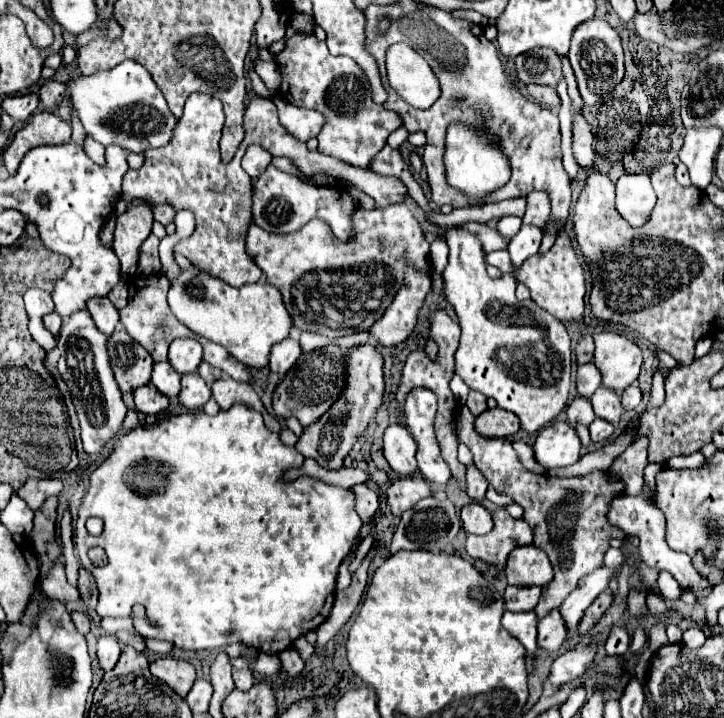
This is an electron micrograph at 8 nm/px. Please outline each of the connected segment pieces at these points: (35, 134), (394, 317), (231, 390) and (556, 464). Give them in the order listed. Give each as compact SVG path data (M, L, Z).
M54 112L34 114L16 134L4 152L4 164L10 174L16 174L24 154L36 146L44 144L66 144L70 140L72 128L66 120Z
M410 268L406 272L406 284L400 288L394 304L386 308L384 316L370 328L374 342L382 348L392 348L404 342L418 324L418 312L430 292L430 276Z
M220 378L212 384L212 396L216 398L216 402L220 404L222 410L230 408L232 404L240 402L240 404L246 404L254 410L258 410L262 416L264 416L264 422L266 426L272 430L272 432L278 432L280 430L280 424L274 416L270 416L262 404L262 400L258 398L258 394L254 392L254 388L250 384L244 384L244 382L236 382L232 378Z
M556 420L548 428L544 428L534 444L534 458L544 468L560 468L570 466L580 460L582 444L578 434L562 420Z

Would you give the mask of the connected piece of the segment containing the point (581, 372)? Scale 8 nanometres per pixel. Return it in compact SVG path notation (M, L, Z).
M582 364L576 370L576 388L578 394L584 398L590 398L596 388L600 386L600 372L598 368L594 368L594 364Z

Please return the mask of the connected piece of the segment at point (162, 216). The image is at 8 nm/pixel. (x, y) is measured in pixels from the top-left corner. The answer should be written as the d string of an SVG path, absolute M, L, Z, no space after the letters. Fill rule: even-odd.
M156 204L154 206L154 218L162 226L168 226L170 222L174 222L174 216L176 216L176 210L170 204Z

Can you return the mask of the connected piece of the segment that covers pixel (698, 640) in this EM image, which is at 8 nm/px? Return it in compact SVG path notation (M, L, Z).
M690 627L688 630L683 632L682 636L682 644L686 644L688 648L698 648L698 646L702 646L704 644L704 634L702 634L702 630L696 627Z

